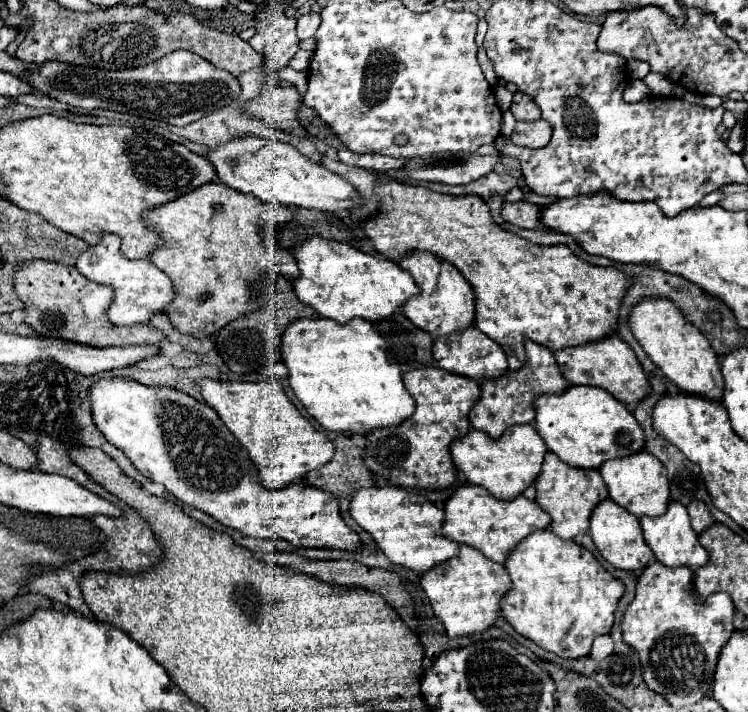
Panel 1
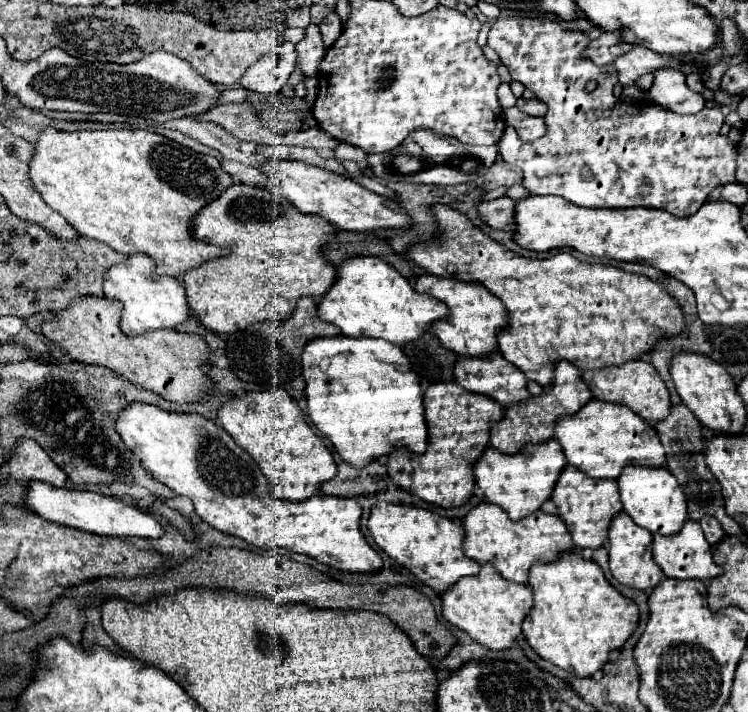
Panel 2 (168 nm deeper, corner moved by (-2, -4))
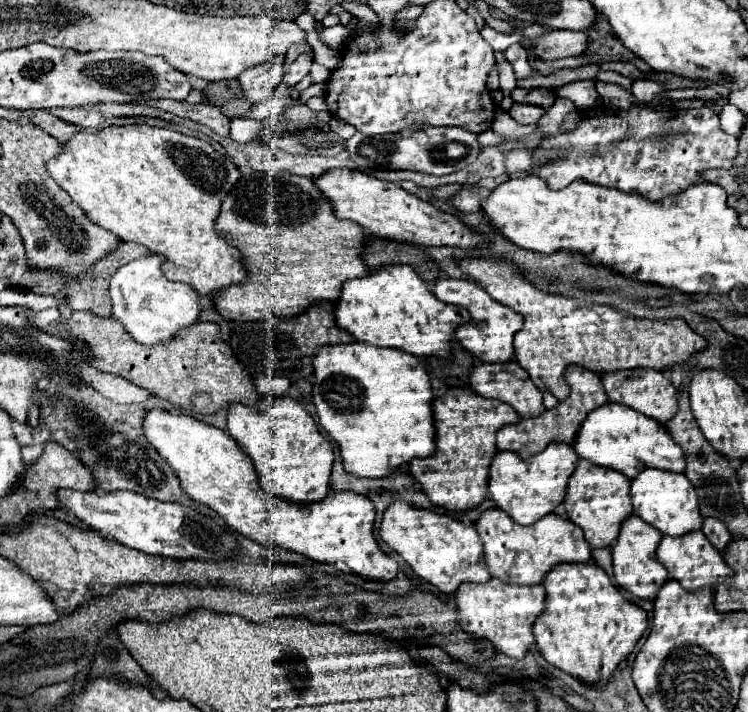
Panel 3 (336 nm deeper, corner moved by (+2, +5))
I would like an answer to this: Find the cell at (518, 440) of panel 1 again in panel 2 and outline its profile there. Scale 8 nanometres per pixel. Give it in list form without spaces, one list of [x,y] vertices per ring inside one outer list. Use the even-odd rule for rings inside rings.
[[[552,439],[544,445],[528,445],[516,455],[506,455],[496,451],[494,447],[488,447],[474,465],[474,475],[476,485],[484,491],[486,501],[500,505],[512,521],[520,521],[522,517],[538,511],[542,503],[552,497],[552,491],[564,467],[566,457],[562,453],[562,445]]]

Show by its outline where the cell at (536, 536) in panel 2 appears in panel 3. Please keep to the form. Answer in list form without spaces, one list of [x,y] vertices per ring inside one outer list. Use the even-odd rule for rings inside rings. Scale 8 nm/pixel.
[[[490,508],[478,516],[474,528],[482,540],[484,562],[490,576],[510,584],[524,584],[524,586],[540,584],[546,572],[558,562],[590,560],[590,544],[584,540],[582,528],[578,528],[570,520],[560,518],[554,512],[542,516],[538,522],[530,526],[522,526],[522,524],[516,524],[504,510]]]

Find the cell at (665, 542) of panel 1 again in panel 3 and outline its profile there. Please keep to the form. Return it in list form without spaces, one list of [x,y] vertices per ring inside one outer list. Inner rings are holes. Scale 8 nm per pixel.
[[[690,532],[690,536],[662,536],[656,548],[658,562],[666,566],[668,576],[678,580],[686,590],[696,590],[702,586],[714,586],[722,582],[720,578],[730,576],[732,568],[724,562],[722,554],[706,540],[706,536],[698,532]]]

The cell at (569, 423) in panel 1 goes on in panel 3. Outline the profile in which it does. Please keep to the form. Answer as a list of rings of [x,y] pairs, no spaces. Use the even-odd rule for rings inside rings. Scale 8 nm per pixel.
[[[606,402],[584,418],[576,432],[572,448],[580,458],[590,460],[596,466],[622,472],[628,478],[634,478],[638,472],[642,472],[642,468],[660,468],[670,472],[682,472],[684,468],[682,450],[678,450],[676,442],[660,422],[616,402]]]

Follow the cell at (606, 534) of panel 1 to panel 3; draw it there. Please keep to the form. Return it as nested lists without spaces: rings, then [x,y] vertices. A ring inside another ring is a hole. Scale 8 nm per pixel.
[[[628,516],[622,526],[616,542],[612,544],[612,560],[614,560],[614,578],[616,584],[636,598],[648,598],[654,600],[658,594],[658,588],[666,582],[668,572],[666,568],[656,560],[656,546],[662,534],[656,528],[650,528],[642,518],[638,516]]]

